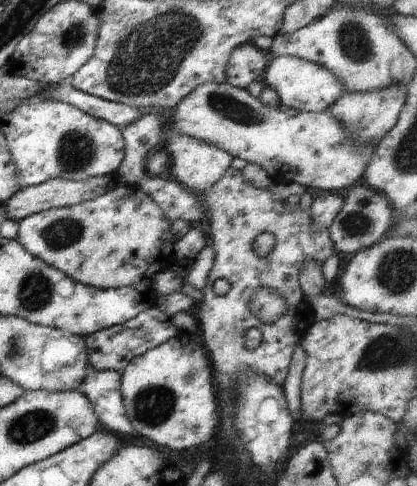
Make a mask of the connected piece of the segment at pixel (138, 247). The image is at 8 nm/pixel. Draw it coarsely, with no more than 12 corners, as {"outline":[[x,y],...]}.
{"outline":[[123,184],[30,215],[16,240],[81,285],[171,265],[170,225]]}

